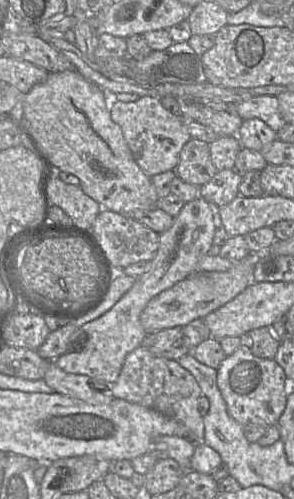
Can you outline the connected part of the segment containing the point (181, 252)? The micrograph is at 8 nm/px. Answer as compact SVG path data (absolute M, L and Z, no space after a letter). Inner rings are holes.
M202 196L187 202L174 218L173 225L160 234L160 244L150 261L149 270L136 278L134 285L109 311L78 328L70 337L70 350L54 360L56 365L69 373L87 375L107 383L115 382L126 356L142 345L147 337L140 316L148 302L192 275L197 263L208 254L216 230L214 215L217 208Z

